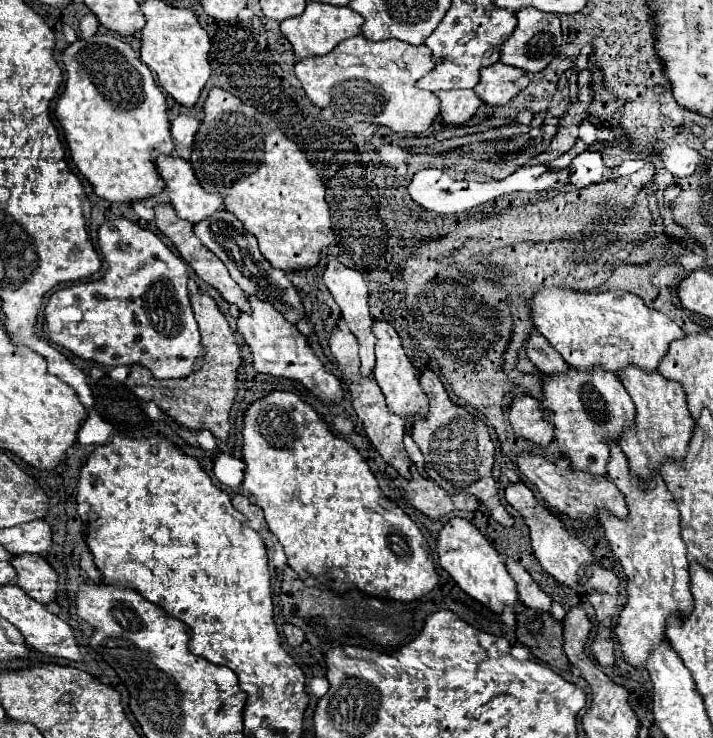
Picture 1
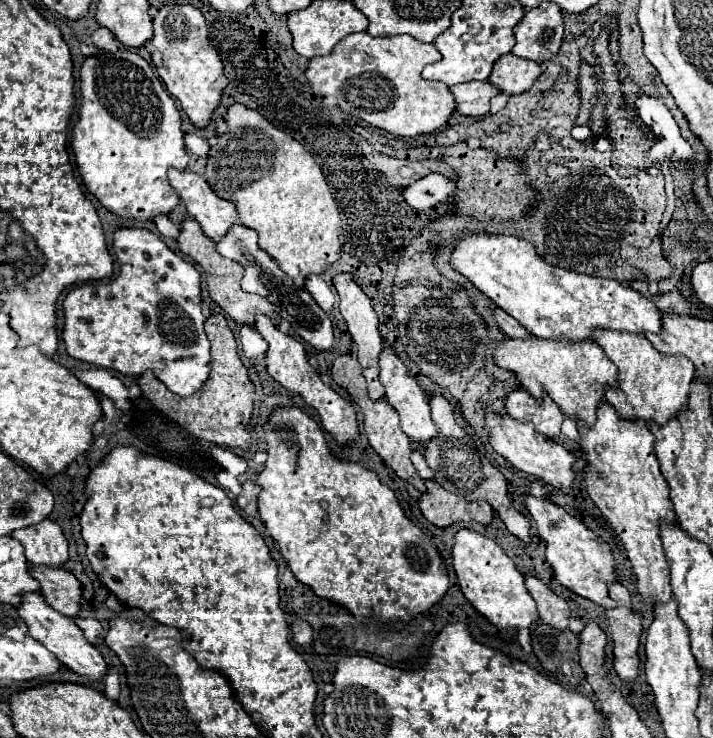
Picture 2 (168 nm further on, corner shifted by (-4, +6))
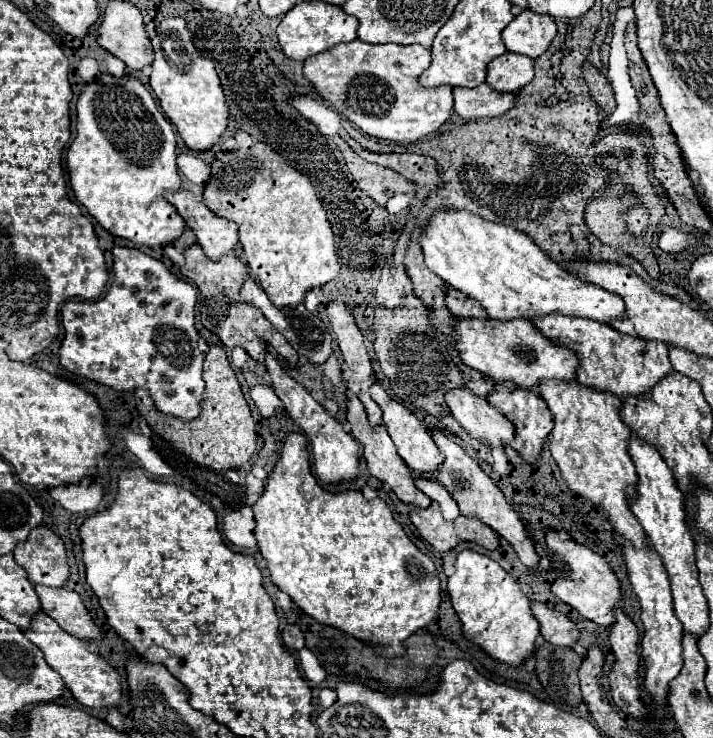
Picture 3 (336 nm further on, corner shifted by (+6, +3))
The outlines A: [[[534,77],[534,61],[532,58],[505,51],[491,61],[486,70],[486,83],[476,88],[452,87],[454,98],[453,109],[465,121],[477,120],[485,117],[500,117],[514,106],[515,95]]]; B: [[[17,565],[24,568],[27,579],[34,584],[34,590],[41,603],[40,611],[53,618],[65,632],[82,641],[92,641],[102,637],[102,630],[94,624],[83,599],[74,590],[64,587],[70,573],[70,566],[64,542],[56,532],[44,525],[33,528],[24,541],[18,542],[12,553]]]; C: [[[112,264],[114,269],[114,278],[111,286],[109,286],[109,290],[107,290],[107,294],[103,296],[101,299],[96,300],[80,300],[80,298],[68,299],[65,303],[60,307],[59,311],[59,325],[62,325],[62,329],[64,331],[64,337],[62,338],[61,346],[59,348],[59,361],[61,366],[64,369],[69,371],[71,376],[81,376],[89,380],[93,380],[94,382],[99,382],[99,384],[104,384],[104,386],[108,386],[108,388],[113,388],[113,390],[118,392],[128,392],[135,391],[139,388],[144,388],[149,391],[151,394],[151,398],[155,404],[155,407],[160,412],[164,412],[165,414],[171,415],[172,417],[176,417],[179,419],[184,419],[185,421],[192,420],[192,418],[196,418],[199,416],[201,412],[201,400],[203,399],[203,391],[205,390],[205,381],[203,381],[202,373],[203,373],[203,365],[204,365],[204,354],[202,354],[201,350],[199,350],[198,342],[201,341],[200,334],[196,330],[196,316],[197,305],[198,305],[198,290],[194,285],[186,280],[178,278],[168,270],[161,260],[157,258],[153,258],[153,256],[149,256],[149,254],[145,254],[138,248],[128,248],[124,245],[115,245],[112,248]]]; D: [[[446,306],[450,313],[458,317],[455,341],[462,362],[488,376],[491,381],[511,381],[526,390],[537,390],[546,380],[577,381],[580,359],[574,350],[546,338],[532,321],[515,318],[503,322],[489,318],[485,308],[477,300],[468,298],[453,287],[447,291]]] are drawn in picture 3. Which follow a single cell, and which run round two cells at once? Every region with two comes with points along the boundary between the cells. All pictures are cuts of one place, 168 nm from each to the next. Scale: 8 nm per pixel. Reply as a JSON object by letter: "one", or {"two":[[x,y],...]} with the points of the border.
{"A":{"two":[[486,83],[497,91],[511,91],[515,93]]},"B":{"two":[[34,585],[49,585],[63,586]]},"C":"one","D":{"two":[[487,317],[484,319],[458,318]]}}

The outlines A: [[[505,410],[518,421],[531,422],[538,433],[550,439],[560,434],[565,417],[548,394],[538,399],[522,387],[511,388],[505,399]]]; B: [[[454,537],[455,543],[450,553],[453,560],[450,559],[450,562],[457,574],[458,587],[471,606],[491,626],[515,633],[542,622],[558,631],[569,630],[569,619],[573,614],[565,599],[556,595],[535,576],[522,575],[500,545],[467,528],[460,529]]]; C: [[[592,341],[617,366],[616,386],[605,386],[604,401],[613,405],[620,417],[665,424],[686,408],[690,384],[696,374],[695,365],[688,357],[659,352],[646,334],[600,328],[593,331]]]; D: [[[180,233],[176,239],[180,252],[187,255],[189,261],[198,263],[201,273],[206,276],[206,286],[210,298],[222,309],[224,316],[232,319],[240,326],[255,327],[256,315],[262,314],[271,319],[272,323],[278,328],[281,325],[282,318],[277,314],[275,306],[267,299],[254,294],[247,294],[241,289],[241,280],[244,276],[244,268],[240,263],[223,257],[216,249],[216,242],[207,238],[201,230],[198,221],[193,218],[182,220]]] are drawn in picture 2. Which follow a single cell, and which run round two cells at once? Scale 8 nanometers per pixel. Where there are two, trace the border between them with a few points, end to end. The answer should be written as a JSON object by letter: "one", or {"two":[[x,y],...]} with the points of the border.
{"A":"one","B":{"two":[[525,576],[524,583],[534,601],[540,621]]},"C":"one","D":"one"}

